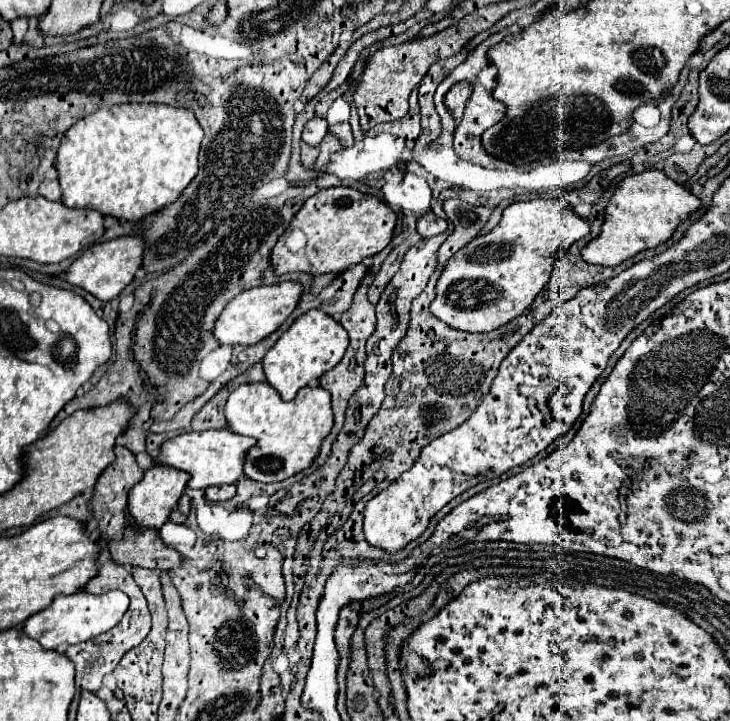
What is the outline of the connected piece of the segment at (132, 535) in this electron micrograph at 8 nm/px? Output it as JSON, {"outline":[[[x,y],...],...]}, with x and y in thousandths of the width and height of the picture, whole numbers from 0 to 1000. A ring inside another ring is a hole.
{"outline":[[[158,617],[158,639],[141,653],[141,659],[136,662],[130,673],[130,687],[125,692],[127,717],[136,723],[138,745],[147,750],[147,761],[152,764],[158,781],[199,786],[199,789],[218,789],[218,792],[242,789],[251,784],[253,773],[242,761],[229,759],[223,748],[218,745],[215,734],[188,731],[185,720],[177,712],[177,703],[174,703],[177,678],[182,678],[182,673],[188,673],[193,662],[196,662],[196,650],[188,645],[185,631],[177,623]]]}

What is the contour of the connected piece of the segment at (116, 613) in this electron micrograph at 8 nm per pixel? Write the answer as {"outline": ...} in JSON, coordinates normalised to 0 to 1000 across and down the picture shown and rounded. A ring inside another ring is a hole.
{"outline":[[[108,820],[100,825],[78,825],[64,845],[42,853],[34,861],[32,875],[42,886],[53,889],[62,900],[78,900],[86,892],[114,892],[119,886],[127,886],[130,881],[149,875],[168,859],[174,842],[177,828],[168,820],[149,820],[141,825],[125,825],[119,820]]]}

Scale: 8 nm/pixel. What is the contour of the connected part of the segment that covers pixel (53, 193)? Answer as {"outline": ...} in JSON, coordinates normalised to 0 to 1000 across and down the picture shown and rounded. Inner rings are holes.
{"outline":[[[59,251],[51,270],[67,276],[67,279],[84,279],[84,259],[81,259],[81,251]]]}

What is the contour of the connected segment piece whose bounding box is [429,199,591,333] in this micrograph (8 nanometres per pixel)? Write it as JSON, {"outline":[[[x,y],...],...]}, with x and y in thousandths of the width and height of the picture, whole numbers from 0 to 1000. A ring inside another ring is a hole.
{"outline":[[[730,276],[700,282],[689,293],[684,312],[673,323],[651,329],[612,365],[599,393],[599,412],[588,426],[590,434],[629,459],[640,462],[678,459],[681,454],[711,440],[733,417],[741,401],[752,393],[760,373],[763,348],[768,343],[782,343],[788,334],[807,326],[807,320],[810,320],[807,309],[799,301],[793,301],[771,276]]]}

